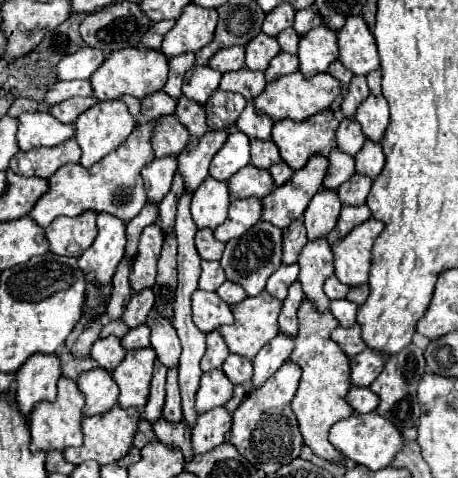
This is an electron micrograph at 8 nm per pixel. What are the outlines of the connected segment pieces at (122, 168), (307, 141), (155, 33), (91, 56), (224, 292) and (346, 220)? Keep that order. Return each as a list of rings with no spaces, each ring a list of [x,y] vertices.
[[[154,122],[138,124],[136,132],[132,132],[132,136],[128,136],[128,140],[116,152],[112,152],[112,156],[100,160],[100,164],[94,164],[92,168],[84,168],[82,164],[64,164],[62,168],[58,168],[56,174],[48,178],[50,182],[48,194],[44,194],[36,202],[36,206],[30,212],[30,218],[36,220],[36,224],[40,224],[42,228],[46,228],[58,216],[78,216],[84,210],[108,212],[112,216],[122,218],[124,222],[132,220],[146,204],[140,170],[154,160],[150,144],[152,132]]]
[[[332,110],[318,112],[304,122],[278,120],[272,128],[272,140],[280,148],[282,160],[292,168],[300,170],[310,156],[328,156],[336,148],[338,118]]]
[[[162,20],[162,22],[154,24],[154,26],[144,34],[142,46],[144,46],[144,48],[154,48],[154,50],[158,50],[160,44],[162,44],[162,40],[164,40],[164,36],[174,28],[174,24],[176,24],[176,22],[172,22],[172,20]]]
[[[80,48],[74,54],[64,56],[58,62],[58,78],[60,80],[88,80],[98,66],[104,62],[104,52],[98,48]]]
[[[226,280],[216,292],[218,292],[220,298],[222,298],[224,302],[228,302],[230,306],[234,306],[234,304],[238,304],[238,302],[242,302],[242,300],[246,298],[244,288],[240,288],[238,284],[234,284],[234,282],[230,282],[230,280]]]
[[[366,204],[362,206],[344,206],[338,218],[336,228],[328,236],[328,244],[336,244],[336,240],[342,240],[356,224],[362,224],[364,220],[370,218],[370,208]]]

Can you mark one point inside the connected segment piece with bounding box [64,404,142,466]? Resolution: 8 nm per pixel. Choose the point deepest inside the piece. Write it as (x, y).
(107, 437)

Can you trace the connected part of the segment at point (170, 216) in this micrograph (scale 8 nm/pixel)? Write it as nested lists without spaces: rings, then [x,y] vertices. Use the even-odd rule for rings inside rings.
[[[176,172],[174,176],[174,184],[172,190],[164,196],[164,200],[160,202],[158,210],[160,210],[160,228],[164,232],[172,232],[174,234],[174,220],[176,220],[176,200],[184,194],[184,182],[180,178],[180,174]]]

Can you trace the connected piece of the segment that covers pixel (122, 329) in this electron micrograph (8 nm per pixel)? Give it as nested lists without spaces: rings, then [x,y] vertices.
[[[116,320],[116,322],[110,322],[110,324],[106,324],[104,328],[102,328],[102,334],[100,336],[108,336],[108,334],[114,334],[114,336],[118,336],[118,338],[122,338],[126,332],[128,332],[130,328],[122,322],[122,320]]]

